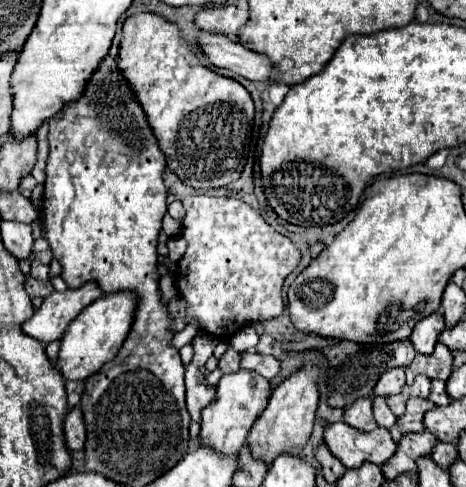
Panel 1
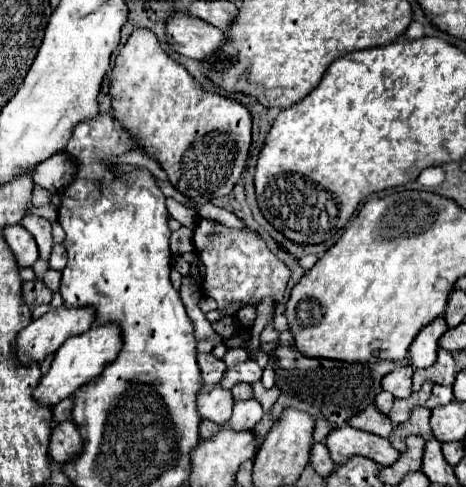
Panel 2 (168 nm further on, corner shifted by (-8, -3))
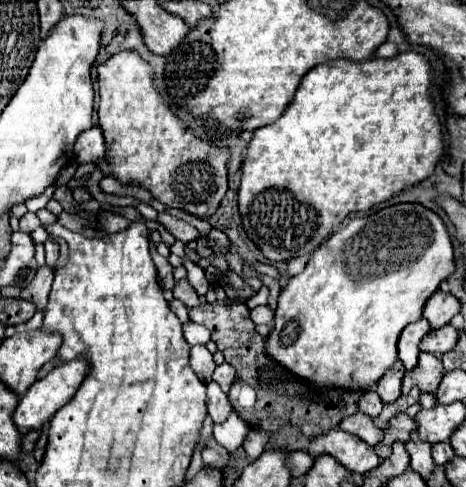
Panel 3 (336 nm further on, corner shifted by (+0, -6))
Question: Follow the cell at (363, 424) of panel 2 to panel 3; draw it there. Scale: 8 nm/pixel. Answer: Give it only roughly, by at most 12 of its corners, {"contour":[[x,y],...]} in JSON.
{"contour":[[364,412],[344,418],[340,430],[376,446],[384,432]]}

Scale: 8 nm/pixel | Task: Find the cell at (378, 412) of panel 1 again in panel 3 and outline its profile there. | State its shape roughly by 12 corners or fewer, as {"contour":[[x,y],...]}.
{"contour":[[374,390],[362,394],[358,410],[368,416],[382,412],[382,400]]}

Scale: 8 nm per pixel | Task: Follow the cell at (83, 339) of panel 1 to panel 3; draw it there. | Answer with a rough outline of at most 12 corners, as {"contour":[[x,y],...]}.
{"contour":[[76,358],[34,382],[14,410],[20,434],[40,430],[76,394]]}

